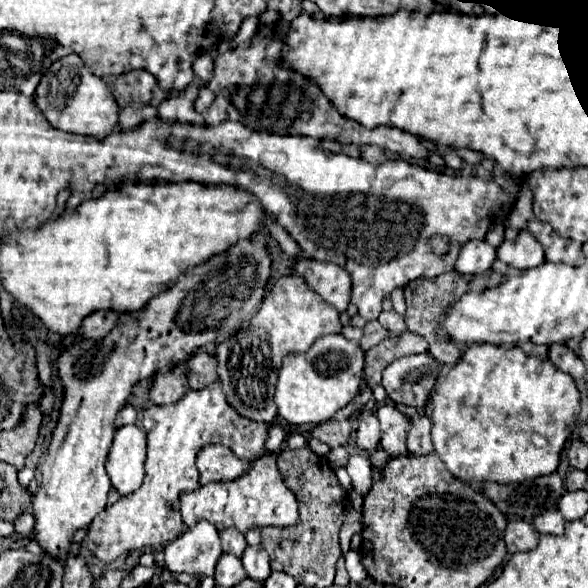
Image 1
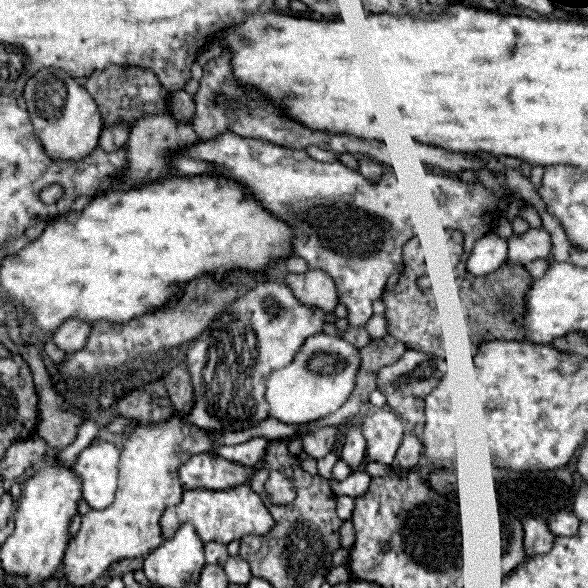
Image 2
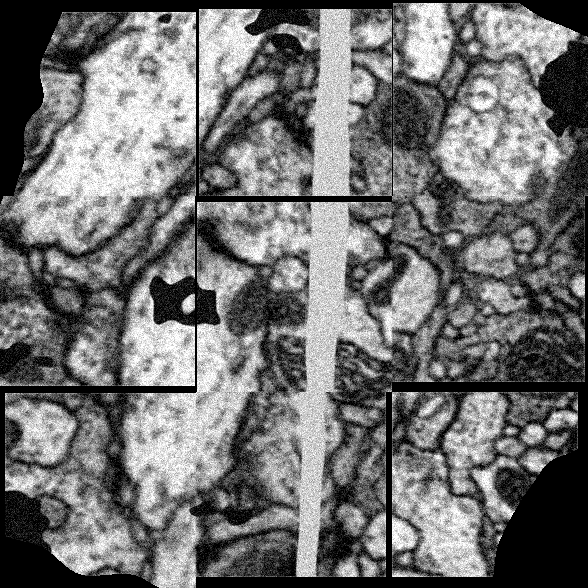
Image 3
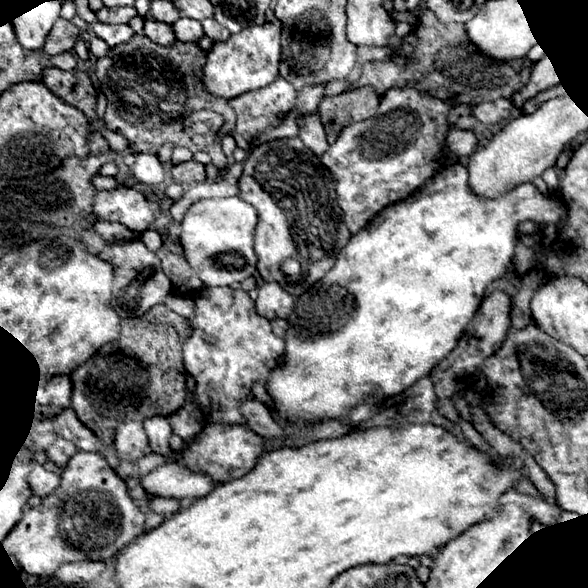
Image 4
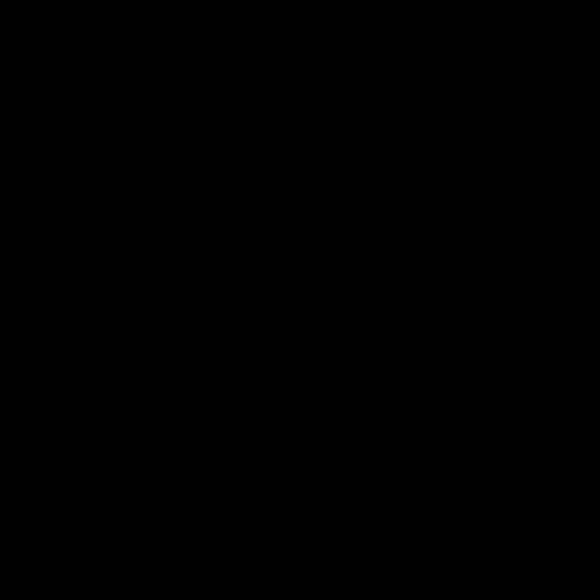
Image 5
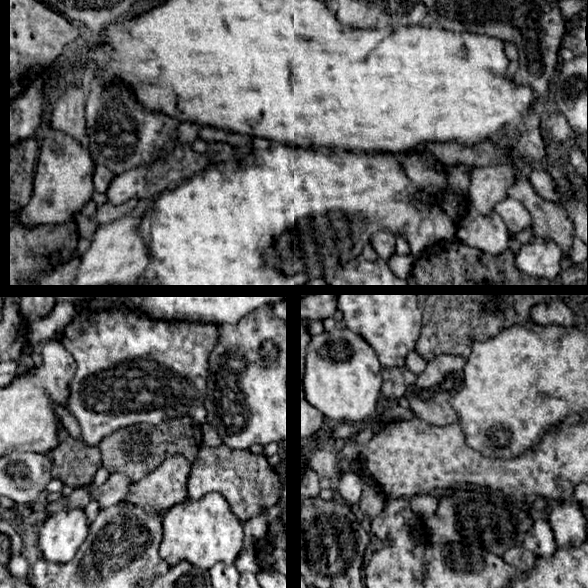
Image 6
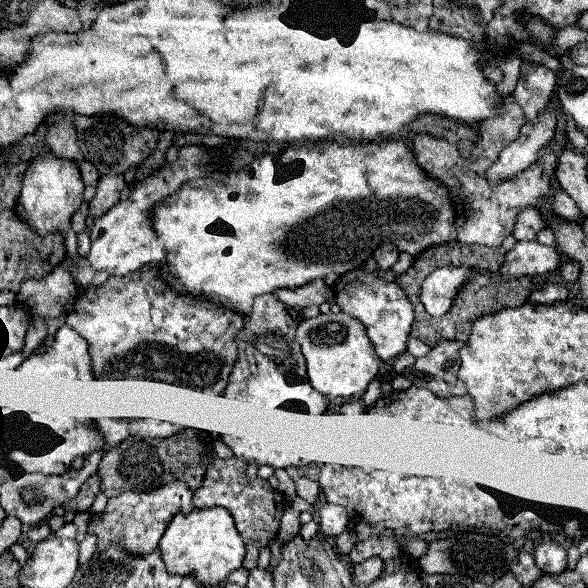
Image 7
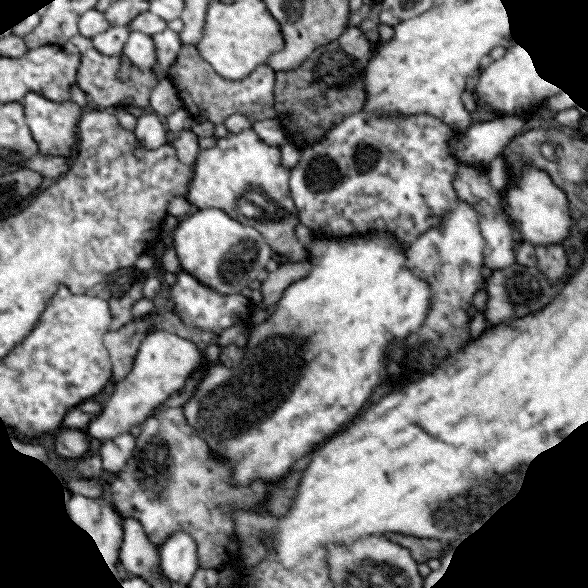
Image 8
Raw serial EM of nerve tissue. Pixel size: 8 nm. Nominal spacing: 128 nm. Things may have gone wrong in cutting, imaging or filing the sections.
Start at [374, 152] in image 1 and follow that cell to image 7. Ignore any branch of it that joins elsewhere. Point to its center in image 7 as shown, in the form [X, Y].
[386, 257]

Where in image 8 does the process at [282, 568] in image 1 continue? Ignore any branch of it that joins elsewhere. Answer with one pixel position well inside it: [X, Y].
[95, 75]

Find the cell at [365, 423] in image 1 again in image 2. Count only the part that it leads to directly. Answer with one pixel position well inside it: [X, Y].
[354, 452]

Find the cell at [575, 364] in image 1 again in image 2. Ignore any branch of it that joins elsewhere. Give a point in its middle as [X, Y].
[575, 342]

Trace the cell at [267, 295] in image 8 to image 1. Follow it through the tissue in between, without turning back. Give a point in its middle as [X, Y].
[333, 283]

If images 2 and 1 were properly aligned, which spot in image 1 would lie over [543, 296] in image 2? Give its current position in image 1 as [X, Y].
[530, 298]

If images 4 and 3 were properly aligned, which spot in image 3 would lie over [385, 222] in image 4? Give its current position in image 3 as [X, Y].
[247, 394]

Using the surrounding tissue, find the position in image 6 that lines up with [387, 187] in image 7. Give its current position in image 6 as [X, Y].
[383, 190]

